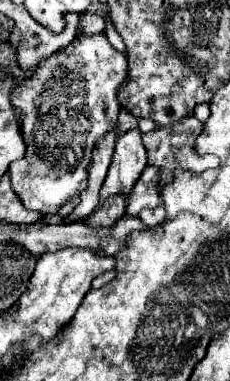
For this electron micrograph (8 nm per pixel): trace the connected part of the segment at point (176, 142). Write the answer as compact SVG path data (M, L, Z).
M189 116L185 120L179 120L177 124L169 124L169 128L155 128L147 134L143 134L143 144L147 150L147 164L155 166L159 170L159 182L157 190L161 192L167 184L173 182L175 170L187 170L193 174L201 174L209 168L209 156L201 156L195 152L195 140L201 134L203 124L197 120L197 116Z

